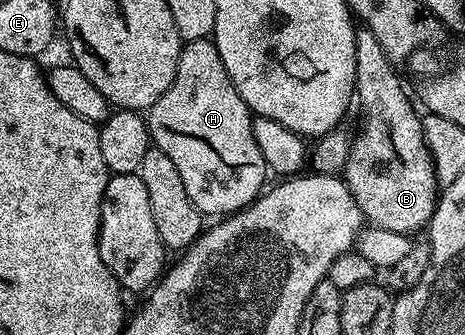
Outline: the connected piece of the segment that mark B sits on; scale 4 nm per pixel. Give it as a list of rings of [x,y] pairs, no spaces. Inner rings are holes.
[[[367,28],[356,31],[353,39],[353,60],[355,63],[355,94],[361,97],[361,106],[365,109],[365,123],[361,126],[361,139],[356,139],[349,161],[343,169],[345,183],[355,196],[361,213],[374,227],[389,229],[391,232],[408,236],[416,230],[424,231],[428,227],[433,209],[437,206],[437,179],[433,172],[433,162],[423,140],[423,128],[419,114],[413,111],[401,82],[397,79],[394,63],[385,57],[379,40]]]

